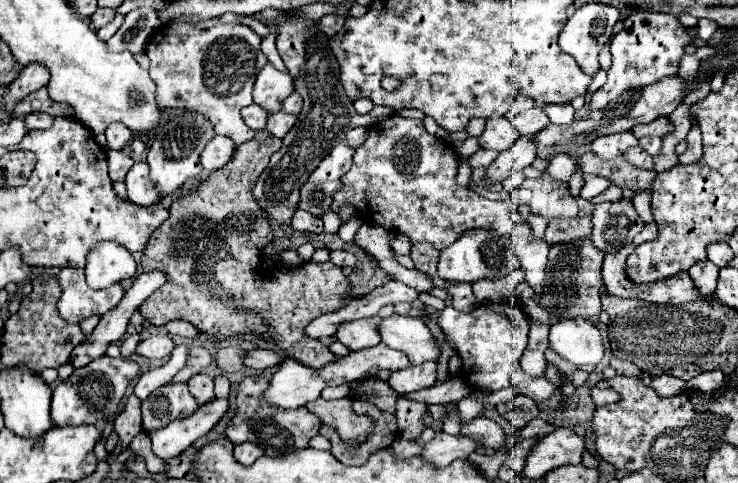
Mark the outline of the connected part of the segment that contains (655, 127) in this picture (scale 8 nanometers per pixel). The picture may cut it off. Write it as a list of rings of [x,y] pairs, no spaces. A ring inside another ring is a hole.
[[[663,116],[661,120],[653,120],[653,124],[639,124],[637,128],[633,128],[633,134],[637,138],[643,138],[643,136],[665,136],[665,134],[671,134],[673,132],[673,124],[667,116]]]

